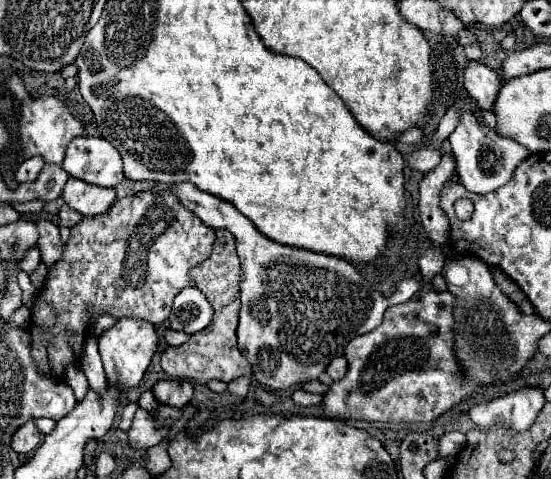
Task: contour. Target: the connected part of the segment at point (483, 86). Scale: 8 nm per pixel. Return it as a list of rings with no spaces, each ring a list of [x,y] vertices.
[[[469,62],[465,68],[465,90],[483,110],[493,112],[493,102],[501,88],[499,76],[481,62]]]

